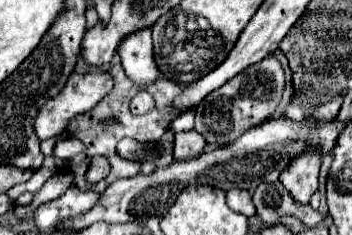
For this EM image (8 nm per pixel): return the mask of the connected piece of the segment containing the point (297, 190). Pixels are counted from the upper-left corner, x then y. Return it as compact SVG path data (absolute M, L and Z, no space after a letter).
M304 154L304 158L296 158L284 174L280 174L280 182L290 192L290 196L306 206L310 202L310 196L318 190L318 170L320 170L322 158L316 158L316 154Z

